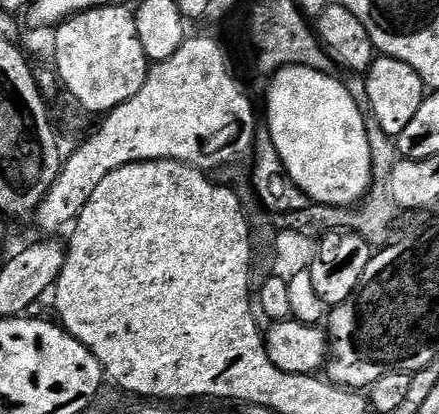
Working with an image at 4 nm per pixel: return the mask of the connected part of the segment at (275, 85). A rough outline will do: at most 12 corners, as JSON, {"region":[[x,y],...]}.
{"region":[[307,67],[269,83],[264,127],[311,204],[372,181],[349,86]]}

